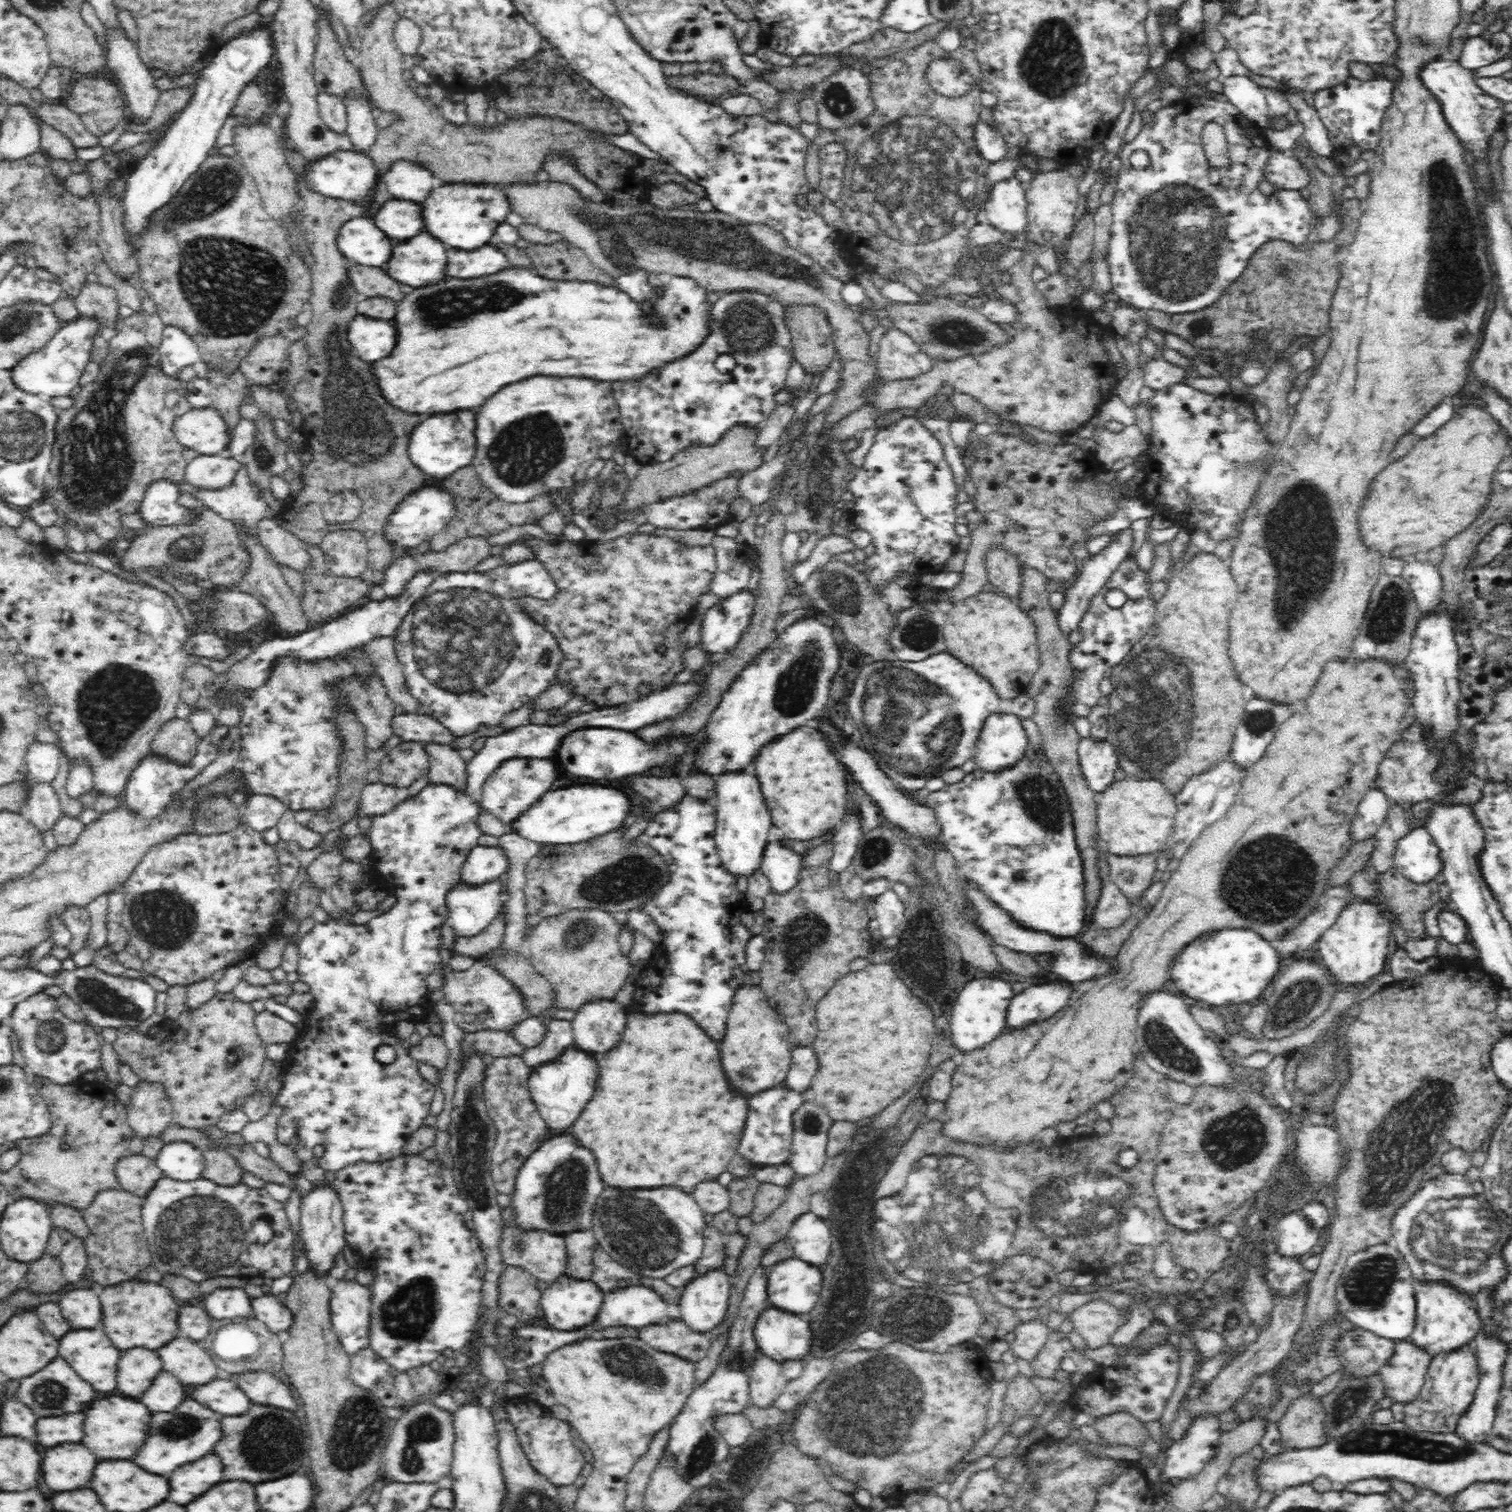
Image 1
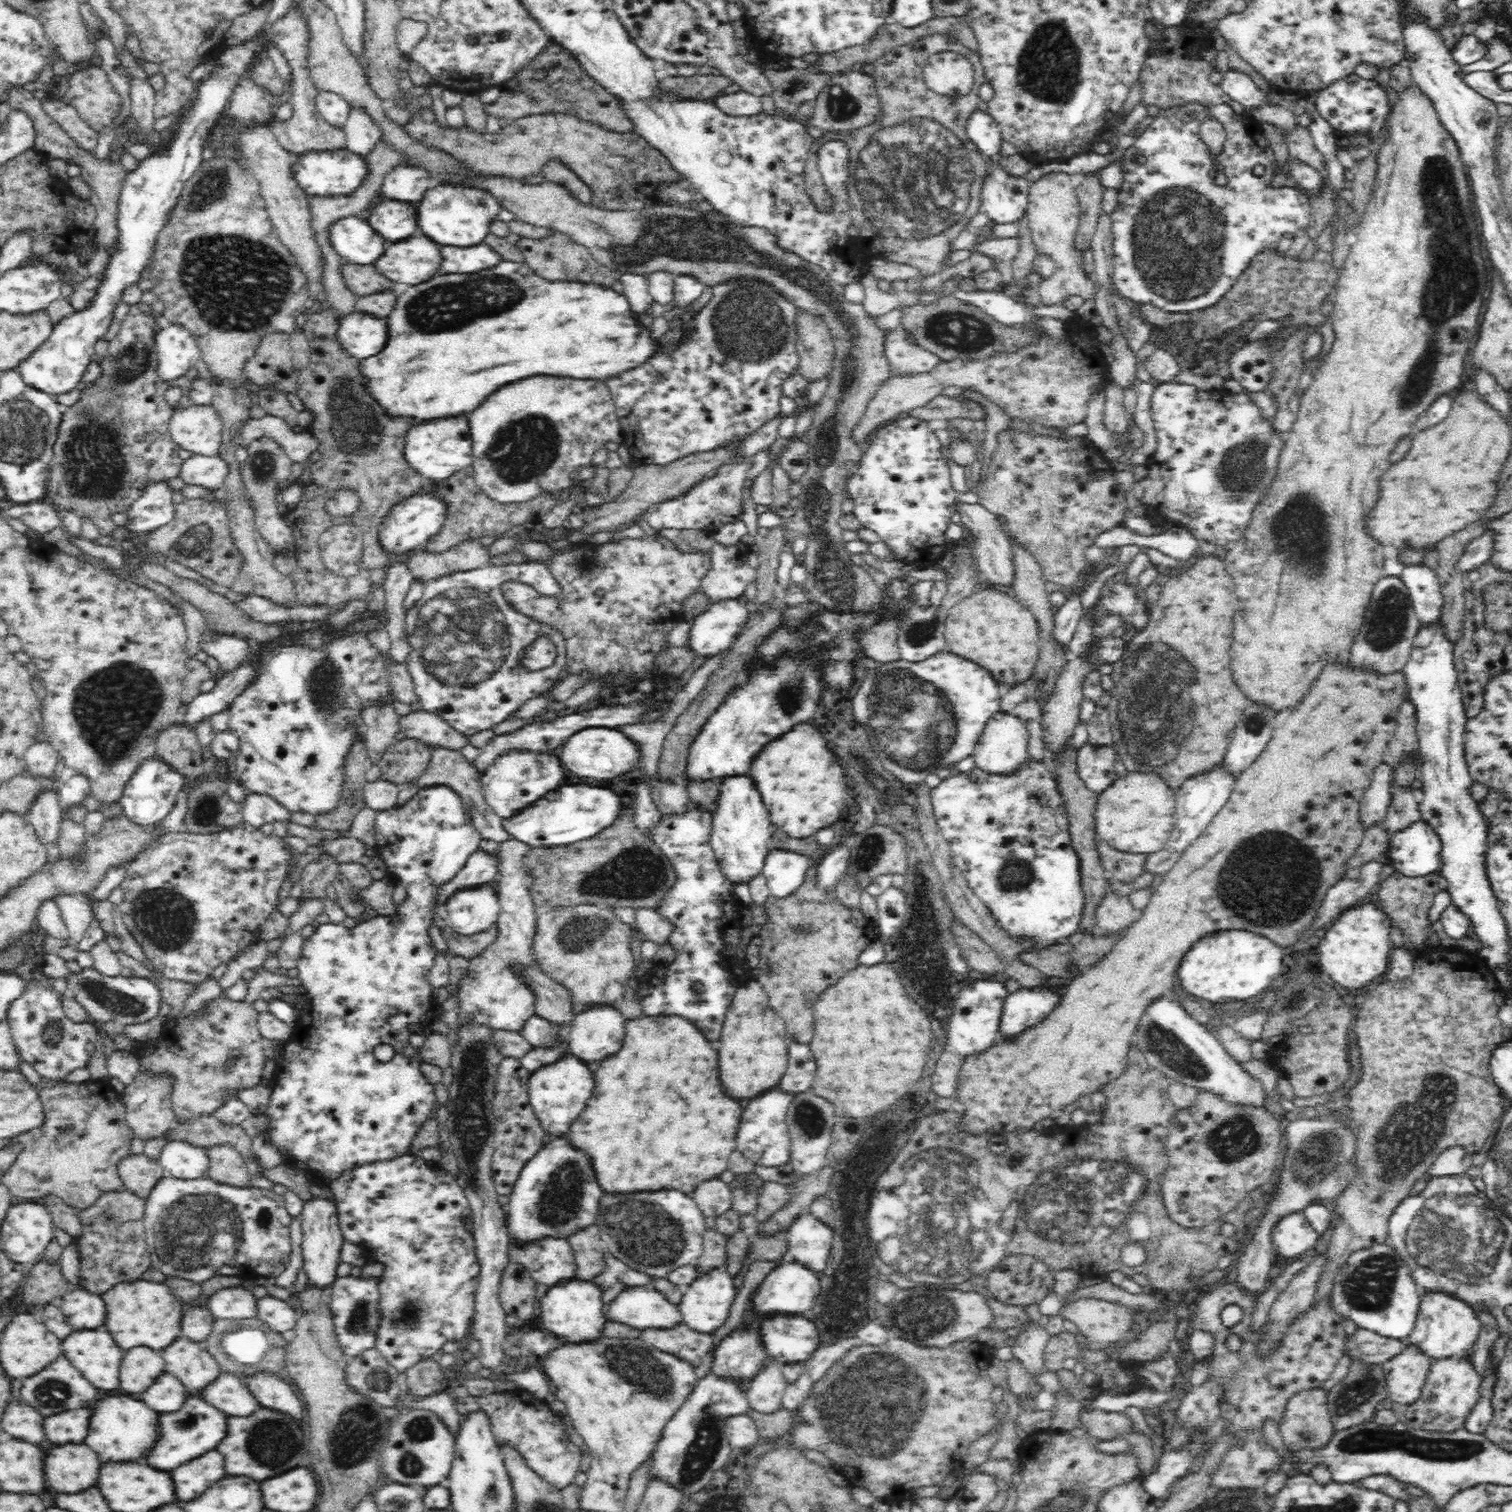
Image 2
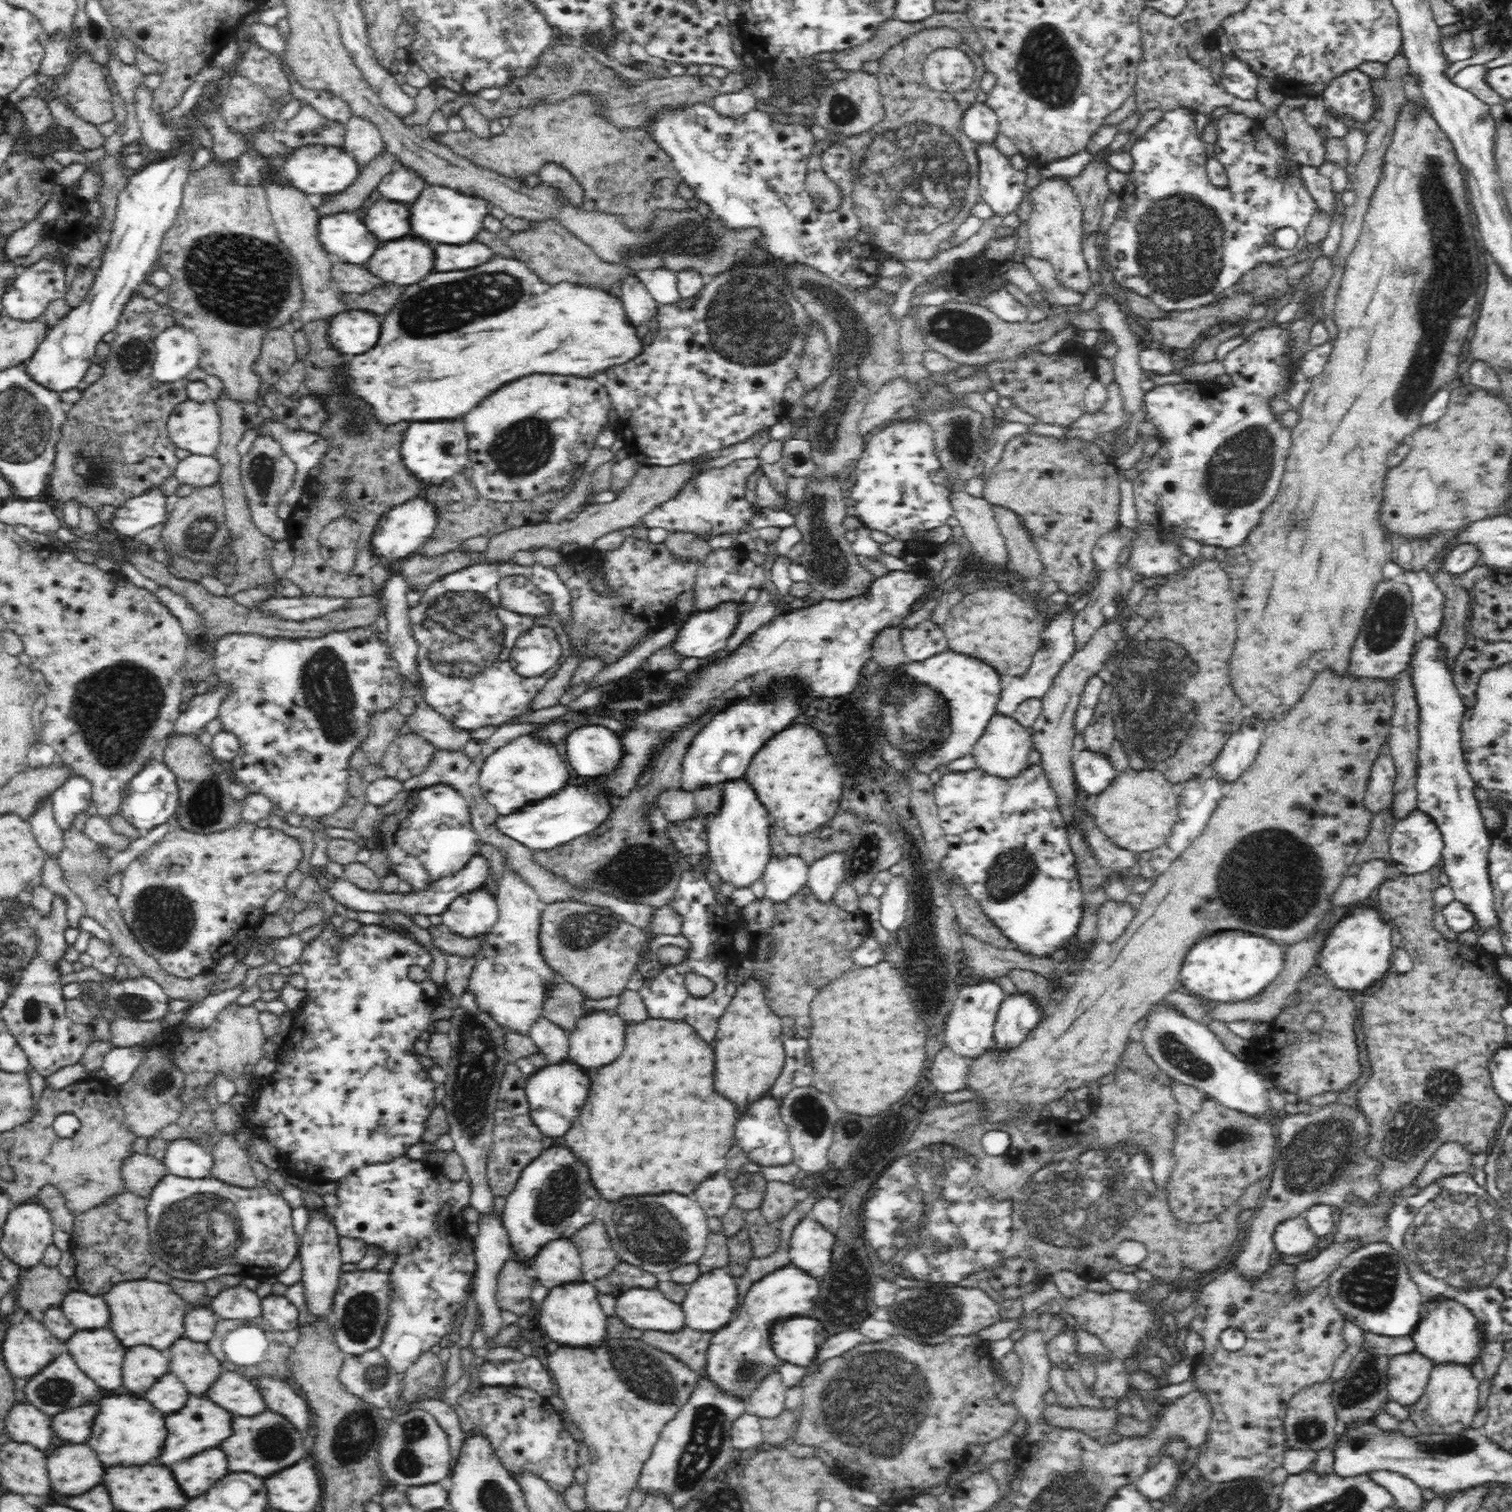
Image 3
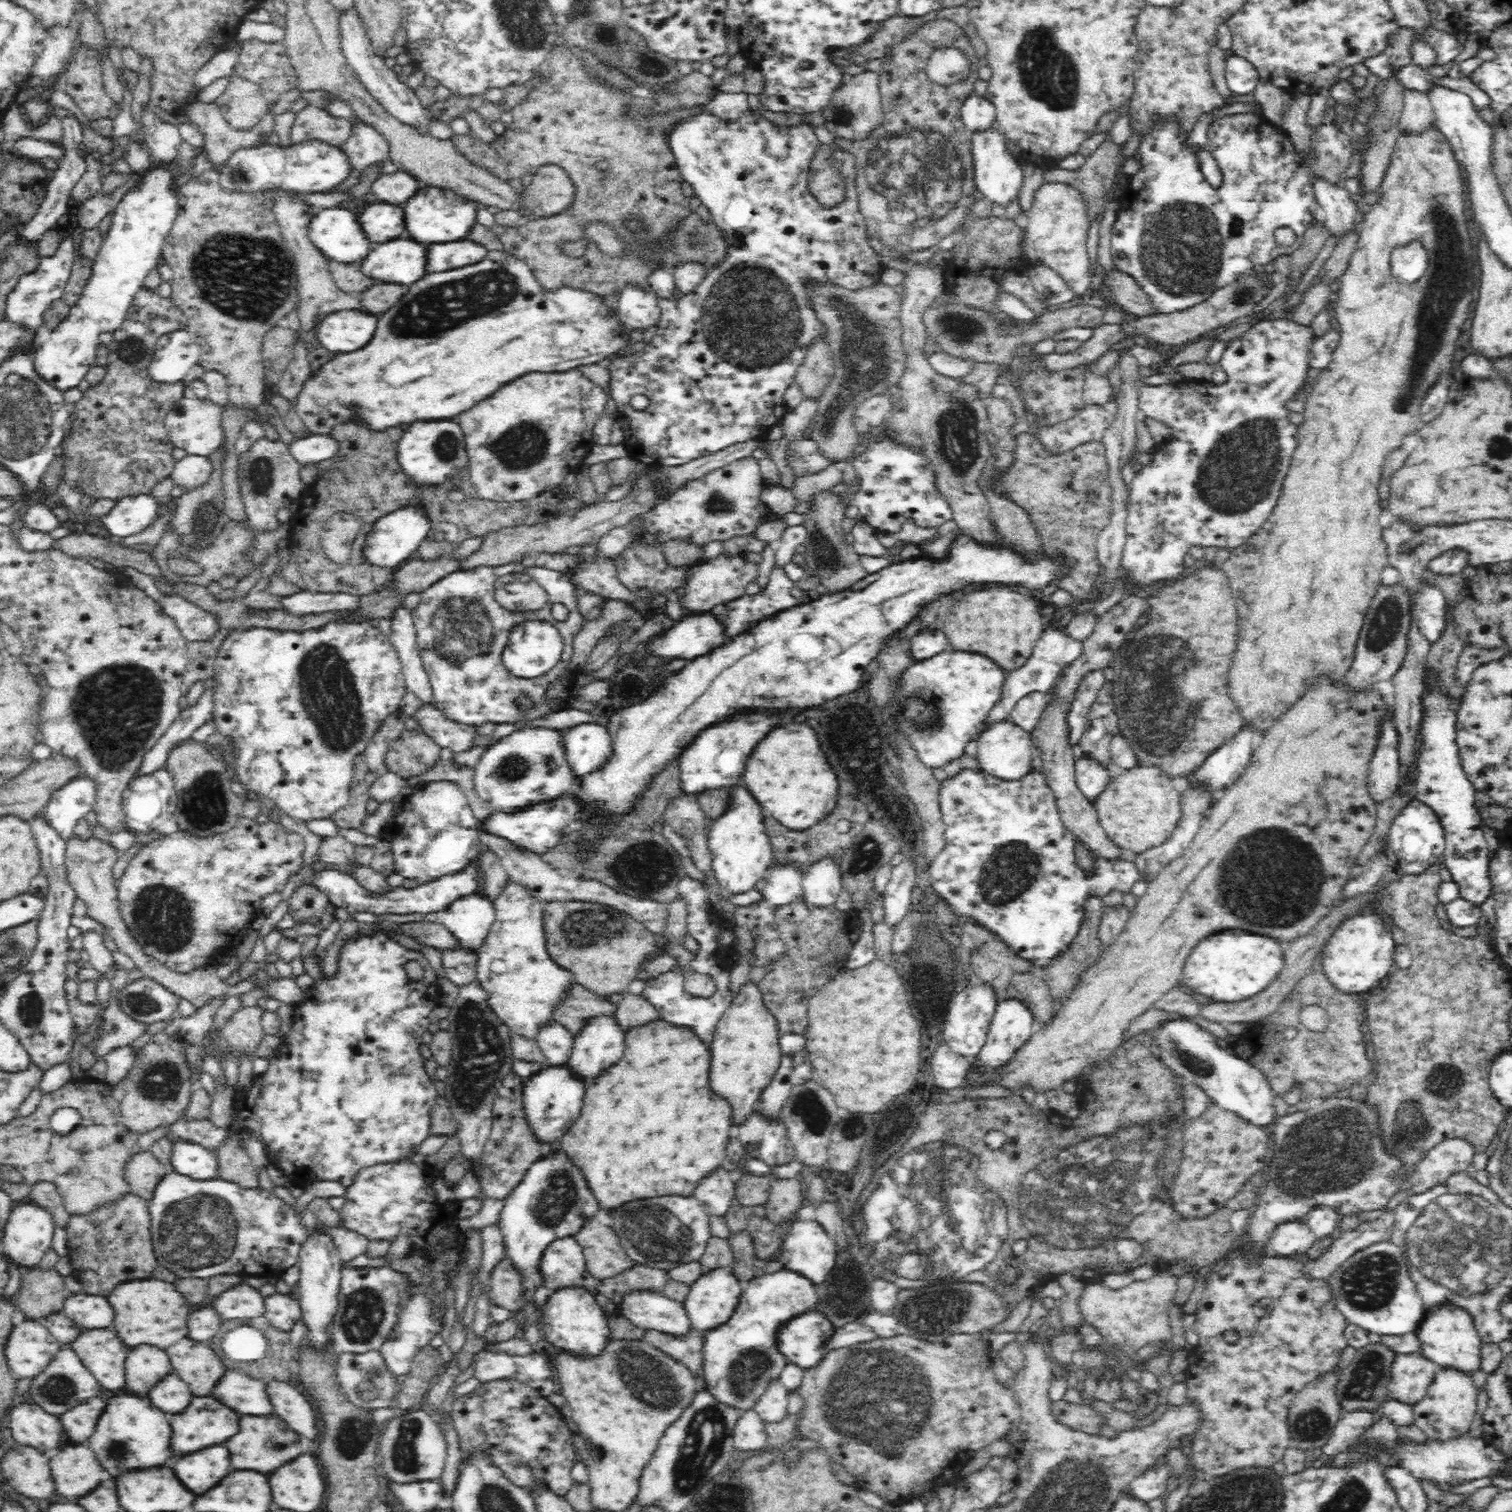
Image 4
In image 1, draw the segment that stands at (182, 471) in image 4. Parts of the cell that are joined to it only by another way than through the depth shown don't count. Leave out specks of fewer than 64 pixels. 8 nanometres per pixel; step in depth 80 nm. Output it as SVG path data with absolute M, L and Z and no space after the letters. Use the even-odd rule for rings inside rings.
M222 454L200 455L187 463L183 480L208 490L223 489L235 478L240 466L238 459L227 459Z

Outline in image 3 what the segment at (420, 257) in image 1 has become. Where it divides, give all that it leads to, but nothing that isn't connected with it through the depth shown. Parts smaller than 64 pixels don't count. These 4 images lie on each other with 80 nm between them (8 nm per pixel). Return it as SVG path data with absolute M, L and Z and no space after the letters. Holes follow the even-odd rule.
M402 238L378 244L368 262L366 271L384 282L410 286L430 274L434 266L432 248L420 240Z

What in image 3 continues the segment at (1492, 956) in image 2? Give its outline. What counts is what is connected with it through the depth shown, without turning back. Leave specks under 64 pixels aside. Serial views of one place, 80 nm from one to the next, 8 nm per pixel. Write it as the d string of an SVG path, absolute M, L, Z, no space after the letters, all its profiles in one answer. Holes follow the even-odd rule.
M1425 637L1417 646L1413 660L1414 684L1418 691L1419 751L1416 776L1418 809L1426 811L1438 824L1445 847L1440 866L1450 877L1455 899L1467 904L1475 914L1477 923L1484 929L1497 924L1493 907L1493 888L1489 876L1489 849L1492 833L1484 826L1472 780L1460 749L1460 722L1464 702L1454 686L1452 674L1440 661L1436 639Z

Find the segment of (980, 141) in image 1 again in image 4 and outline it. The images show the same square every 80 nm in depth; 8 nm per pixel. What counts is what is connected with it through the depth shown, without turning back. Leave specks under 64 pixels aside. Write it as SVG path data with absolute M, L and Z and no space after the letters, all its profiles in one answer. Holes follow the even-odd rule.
M974 90L964 98L960 112L968 132L990 127L996 118L995 104L985 96L979 96Z

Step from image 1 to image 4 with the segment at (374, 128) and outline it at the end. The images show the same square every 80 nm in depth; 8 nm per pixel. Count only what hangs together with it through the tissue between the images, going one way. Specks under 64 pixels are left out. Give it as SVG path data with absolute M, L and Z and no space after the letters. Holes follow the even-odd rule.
M356 123L352 136L338 146L346 155L351 170L362 173L390 160L390 143L372 125Z

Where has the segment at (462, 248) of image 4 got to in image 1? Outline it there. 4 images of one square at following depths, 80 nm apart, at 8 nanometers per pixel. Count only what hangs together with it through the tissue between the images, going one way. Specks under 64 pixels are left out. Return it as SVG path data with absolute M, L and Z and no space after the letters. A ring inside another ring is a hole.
M492 244L478 246L476 250L446 250L446 276L458 278L476 278L482 274L494 274L508 266L506 255Z

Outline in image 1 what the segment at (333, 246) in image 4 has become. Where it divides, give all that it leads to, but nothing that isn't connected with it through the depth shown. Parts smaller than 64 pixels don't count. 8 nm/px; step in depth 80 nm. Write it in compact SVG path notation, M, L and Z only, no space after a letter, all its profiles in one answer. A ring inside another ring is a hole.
M356 217L340 224L336 247L350 263L378 266L390 256L390 240L369 217Z

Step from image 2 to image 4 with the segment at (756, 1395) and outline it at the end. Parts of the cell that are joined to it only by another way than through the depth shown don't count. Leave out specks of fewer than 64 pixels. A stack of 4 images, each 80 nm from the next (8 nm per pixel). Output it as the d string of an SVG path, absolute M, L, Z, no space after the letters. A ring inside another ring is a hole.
M772 1381L769 1388L758 1399L753 1411L766 1424L782 1422L789 1414L791 1394L780 1381Z

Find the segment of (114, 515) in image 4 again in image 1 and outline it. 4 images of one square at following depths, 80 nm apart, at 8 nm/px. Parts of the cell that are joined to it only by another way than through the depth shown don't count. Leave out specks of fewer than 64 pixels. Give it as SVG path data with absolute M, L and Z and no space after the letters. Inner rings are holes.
M160 479L148 485L138 502L136 514L148 528L182 522L186 518L184 507L177 503L178 486L172 480Z

